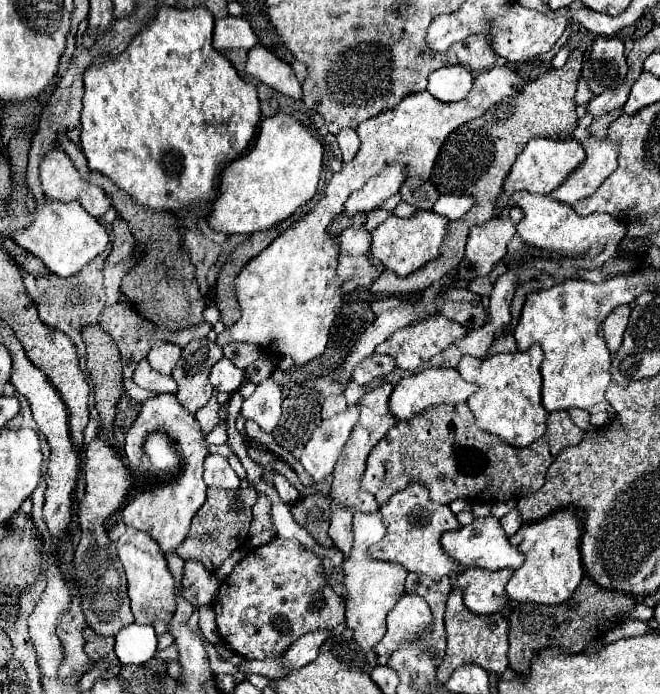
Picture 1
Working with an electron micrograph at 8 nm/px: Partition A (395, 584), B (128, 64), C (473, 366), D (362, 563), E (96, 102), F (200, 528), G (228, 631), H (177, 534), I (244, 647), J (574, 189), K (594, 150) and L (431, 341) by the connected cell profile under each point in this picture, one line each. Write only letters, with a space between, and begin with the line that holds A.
A D
B E
C
F
G I
H
J K
L

